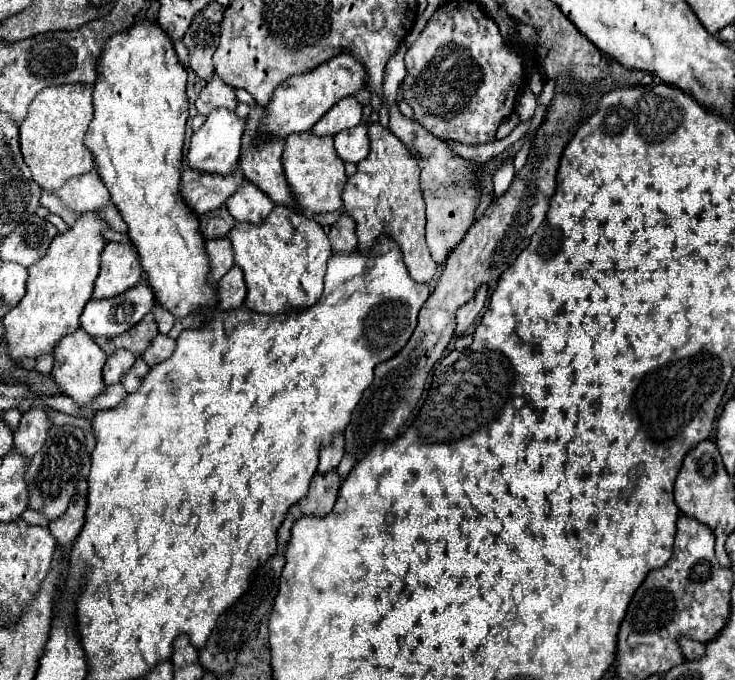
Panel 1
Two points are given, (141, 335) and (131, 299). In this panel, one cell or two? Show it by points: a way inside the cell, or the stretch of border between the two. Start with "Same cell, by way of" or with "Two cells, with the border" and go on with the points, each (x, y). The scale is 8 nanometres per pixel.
Two cells, with the border (97, 337), (116, 337), (117, 335), (125, 334), (125, 331), (129, 331), (130, 328), (137, 326), (137, 323), (140, 323), (142, 320), (147, 319)

